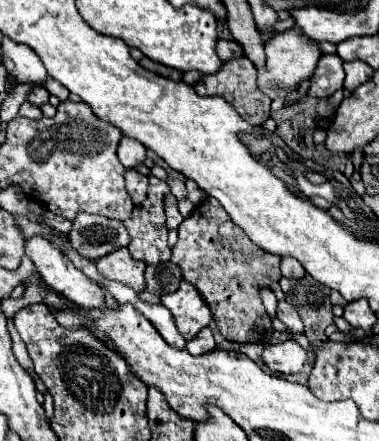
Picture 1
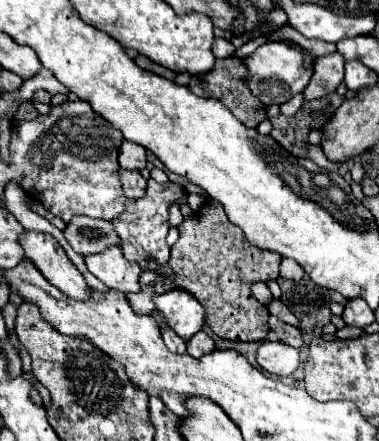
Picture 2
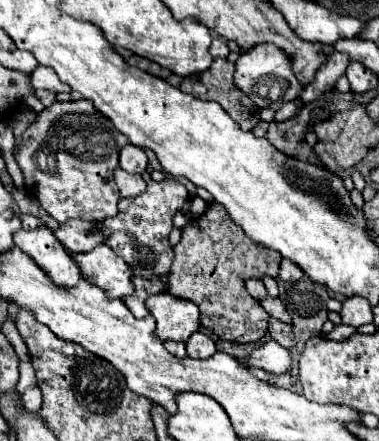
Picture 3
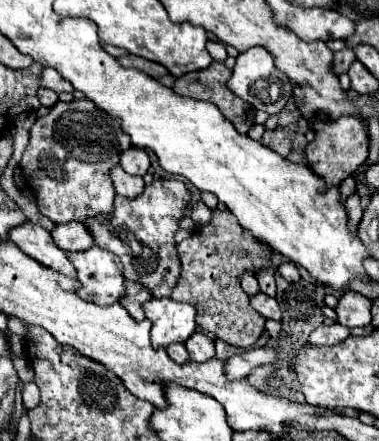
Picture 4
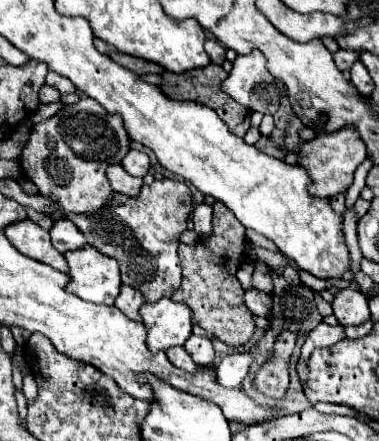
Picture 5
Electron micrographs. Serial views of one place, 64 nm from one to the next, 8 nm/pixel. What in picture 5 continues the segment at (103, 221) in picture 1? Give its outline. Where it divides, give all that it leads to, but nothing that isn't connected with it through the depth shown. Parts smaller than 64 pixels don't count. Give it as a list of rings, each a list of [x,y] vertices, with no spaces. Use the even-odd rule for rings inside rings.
[[[58,220],[58,222],[54,222],[54,226],[50,230],[50,236],[52,236],[54,248],[60,250],[62,254],[70,252],[70,250],[76,250],[76,248],[84,248],[88,244],[84,240],[82,232],[76,226],[72,226],[70,220]]]

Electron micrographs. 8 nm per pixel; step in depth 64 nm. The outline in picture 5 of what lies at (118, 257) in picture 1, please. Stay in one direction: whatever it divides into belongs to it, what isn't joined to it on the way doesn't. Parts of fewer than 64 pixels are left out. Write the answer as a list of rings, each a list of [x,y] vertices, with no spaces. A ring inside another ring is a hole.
[[[92,246],[66,252],[70,266],[68,292],[94,304],[112,306],[120,292],[120,268],[114,258],[104,256]]]

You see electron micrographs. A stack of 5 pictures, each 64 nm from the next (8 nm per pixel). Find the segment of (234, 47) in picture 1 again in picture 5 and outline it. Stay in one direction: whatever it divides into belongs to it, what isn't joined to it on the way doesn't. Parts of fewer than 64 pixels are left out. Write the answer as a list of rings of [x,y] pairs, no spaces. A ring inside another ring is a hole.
[[[206,40],[204,48],[206,48],[206,52],[214,64],[222,64],[226,60],[226,50],[218,40]]]

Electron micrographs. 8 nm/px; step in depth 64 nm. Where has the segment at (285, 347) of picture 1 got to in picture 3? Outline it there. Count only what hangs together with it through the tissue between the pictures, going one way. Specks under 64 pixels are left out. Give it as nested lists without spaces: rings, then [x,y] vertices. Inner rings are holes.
[[[270,340],[256,348],[248,360],[240,360],[246,366],[262,368],[270,374],[286,374],[292,366],[292,352],[284,346],[280,346],[276,340]]]

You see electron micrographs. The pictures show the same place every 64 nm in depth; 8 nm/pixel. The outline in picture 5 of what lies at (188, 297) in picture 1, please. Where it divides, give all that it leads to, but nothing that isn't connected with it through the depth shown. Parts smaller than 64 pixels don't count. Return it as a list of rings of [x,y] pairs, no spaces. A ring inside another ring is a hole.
[[[160,298],[154,304],[144,302],[140,314],[148,328],[148,348],[152,352],[180,346],[192,334],[192,310],[186,304]]]

